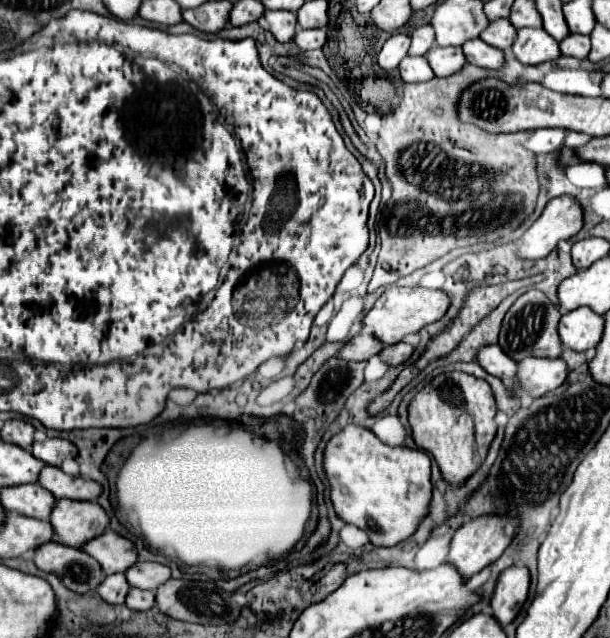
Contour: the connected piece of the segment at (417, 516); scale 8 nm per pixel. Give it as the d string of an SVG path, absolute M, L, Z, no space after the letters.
M347 425L327 441L323 469L329 479L329 497L337 517L363 529L377 547L393 547L407 539L427 515L431 461L421 449L391 447L379 441L369 429Z

